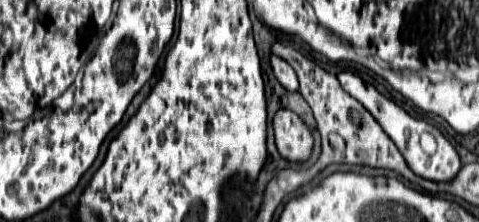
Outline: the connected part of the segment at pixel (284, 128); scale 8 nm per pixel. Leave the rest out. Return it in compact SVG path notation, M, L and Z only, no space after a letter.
M289 109L277 111L273 119L275 143L281 153L291 163L305 163L313 151L313 135L309 127Z

